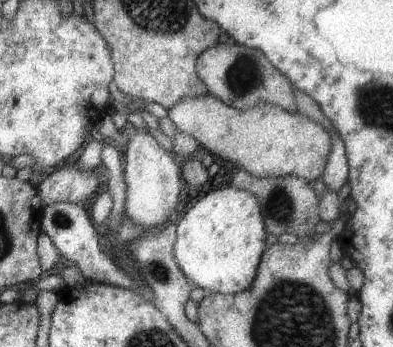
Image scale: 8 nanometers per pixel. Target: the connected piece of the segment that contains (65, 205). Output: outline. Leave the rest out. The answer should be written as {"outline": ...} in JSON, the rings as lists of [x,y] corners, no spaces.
{"outline":[[[55,202],[44,206],[41,218],[41,229],[52,239],[60,254],[73,262],[83,273],[89,282],[99,282],[109,285],[117,285],[130,290],[137,289],[137,282],[124,270],[121,270],[99,248],[99,235],[93,227],[93,221],[89,213],[81,204],[69,202]]]}

